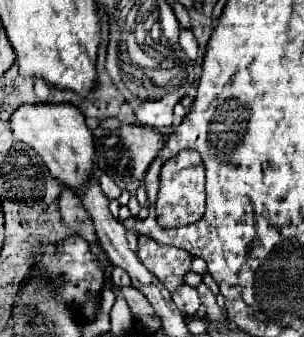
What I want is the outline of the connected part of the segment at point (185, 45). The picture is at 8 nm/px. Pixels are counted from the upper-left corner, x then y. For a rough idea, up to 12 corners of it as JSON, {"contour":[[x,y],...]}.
{"contour":[[181,28],[179,44],[191,60],[197,58],[197,40]]}

